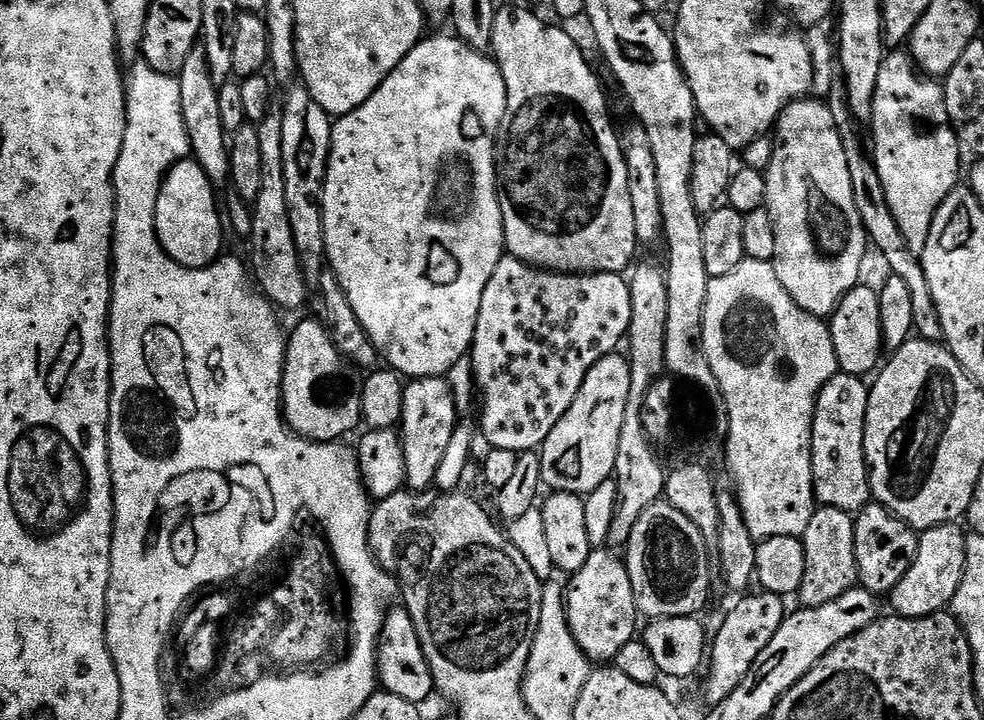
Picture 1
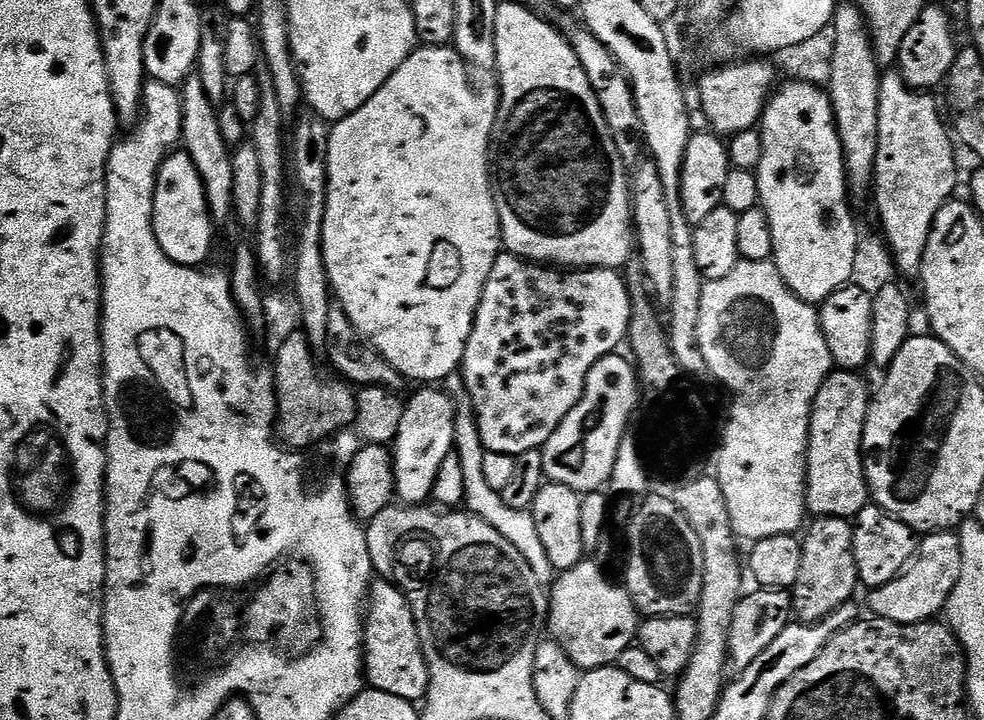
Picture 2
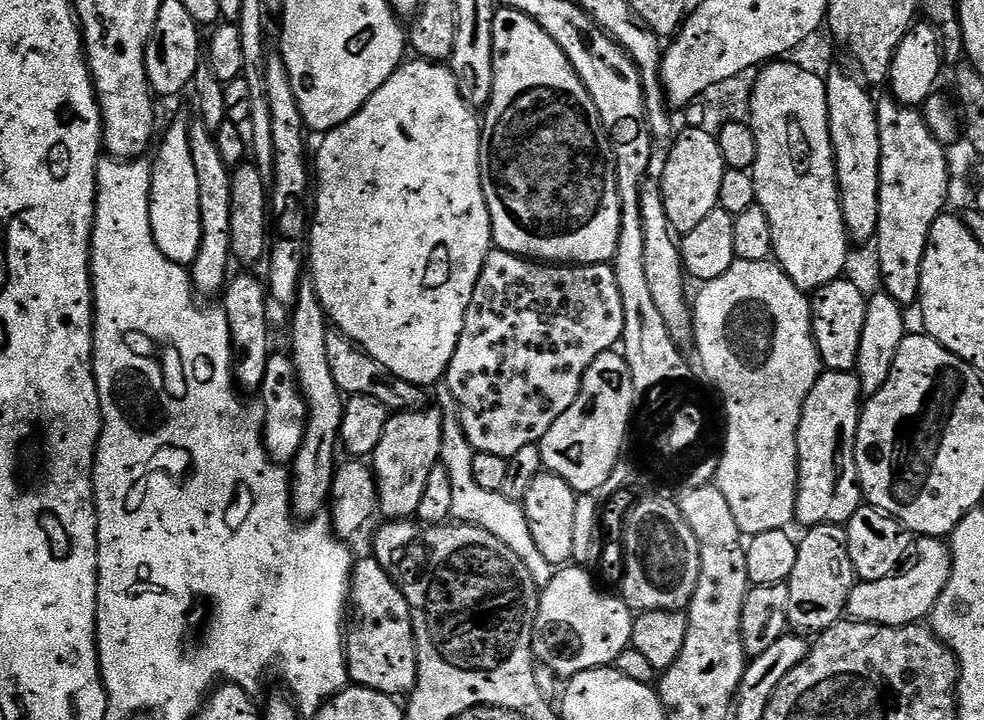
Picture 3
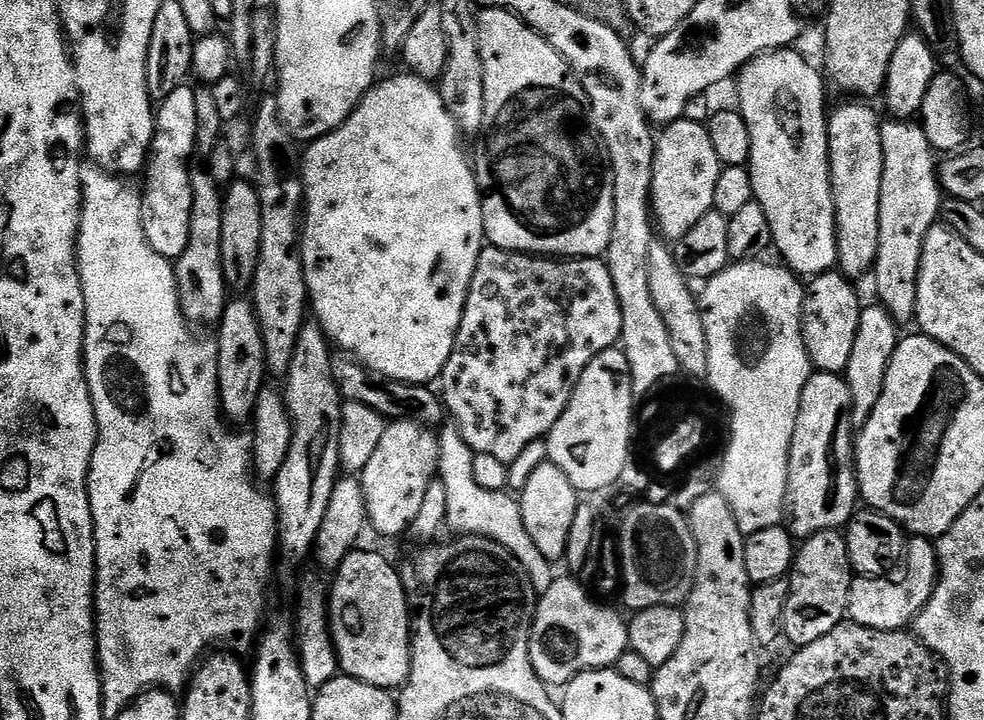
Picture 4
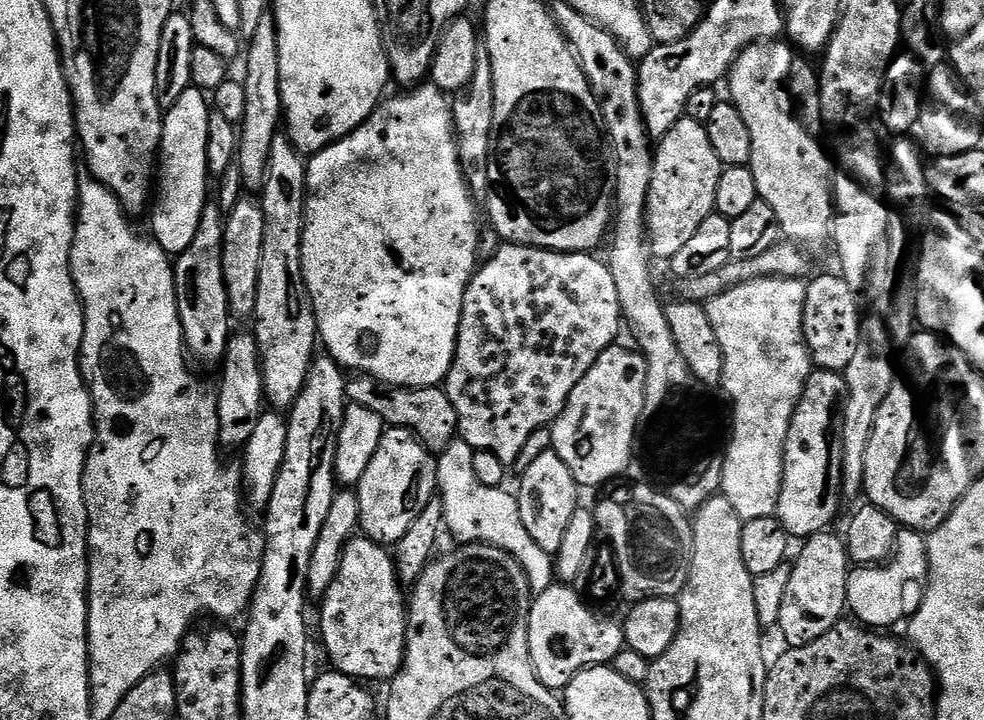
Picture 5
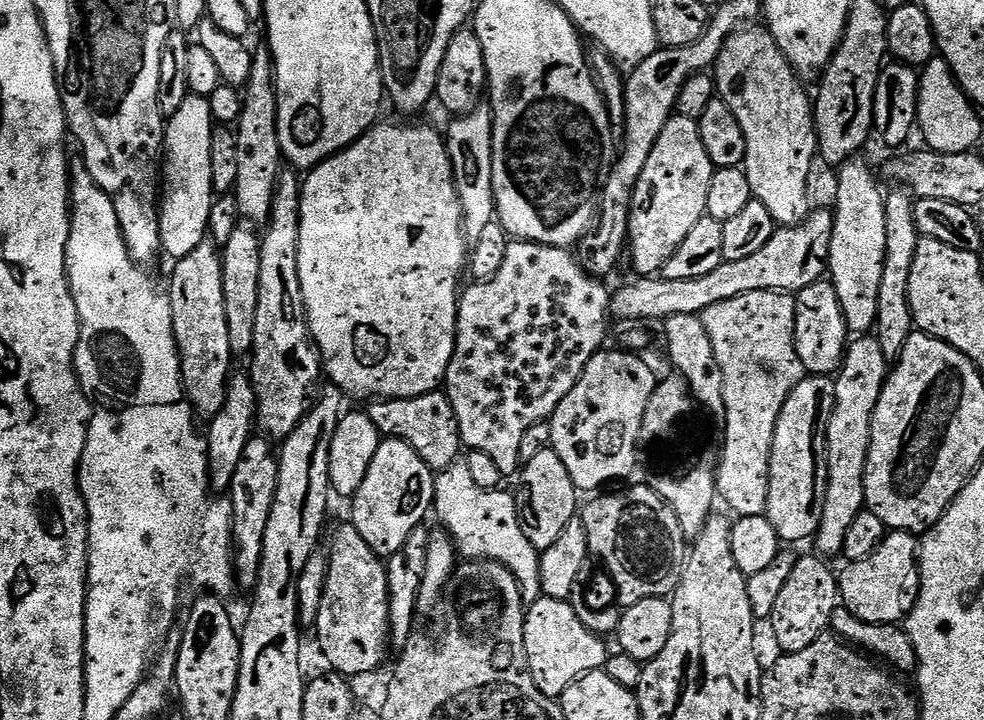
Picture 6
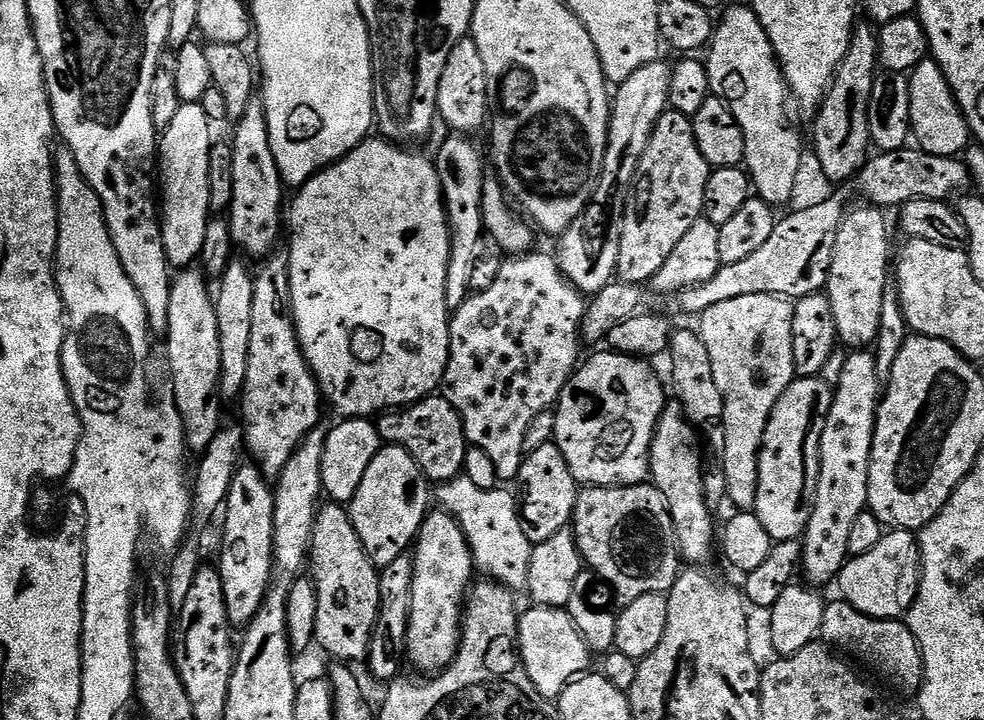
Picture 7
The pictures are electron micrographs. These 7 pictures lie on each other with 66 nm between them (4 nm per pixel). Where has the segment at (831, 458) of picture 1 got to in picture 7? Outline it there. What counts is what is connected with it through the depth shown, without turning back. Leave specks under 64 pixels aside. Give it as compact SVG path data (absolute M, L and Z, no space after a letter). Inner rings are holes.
M802 376L792 381L784 391L782 398L774 406L764 431L764 443L760 445L758 461L758 494L754 509L758 522L766 526L773 542L778 540L800 540L808 529L810 514L816 505L816 487L820 473L820 443L822 430L832 405L833 385L822 380L820 376Z

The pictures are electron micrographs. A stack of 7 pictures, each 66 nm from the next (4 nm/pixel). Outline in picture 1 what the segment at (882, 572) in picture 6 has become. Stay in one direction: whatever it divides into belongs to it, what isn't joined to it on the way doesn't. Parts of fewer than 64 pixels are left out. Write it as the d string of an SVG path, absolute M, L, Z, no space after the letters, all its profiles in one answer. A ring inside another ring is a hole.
M959 523L943 524L937 528L926 528L919 533L918 554L906 570L906 578L894 586L890 593L891 611L906 618L922 618L949 607L964 577L968 536Z

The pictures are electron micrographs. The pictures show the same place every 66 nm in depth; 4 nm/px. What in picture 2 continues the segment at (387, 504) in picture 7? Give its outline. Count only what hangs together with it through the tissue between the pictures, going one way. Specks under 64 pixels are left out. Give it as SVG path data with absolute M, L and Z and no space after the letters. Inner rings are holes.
M424 386L421 392L413 394L400 409L400 421L396 431L396 439L391 445L392 473L396 483L394 496L401 505L420 506L431 497L434 488L434 478L438 476L438 469L442 462L453 455L456 444L456 412L452 409L452 400L444 392L435 392L435 387Z

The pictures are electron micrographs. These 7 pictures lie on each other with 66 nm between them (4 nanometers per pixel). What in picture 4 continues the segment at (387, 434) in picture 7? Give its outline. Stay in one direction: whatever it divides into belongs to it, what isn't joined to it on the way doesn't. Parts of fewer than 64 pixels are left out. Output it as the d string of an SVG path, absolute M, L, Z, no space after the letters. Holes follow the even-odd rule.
M337 351L333 355L332 373L334 382L345 401L362 402L362 406L370 406L372 410L378 410L378 414L392 420L413 420L429 426L445 423L443 420L444 416L446 420L446 405L437 393L435 396L431 392L433 390L431 387L422 384L407 384L401 380L384 376L361 364L355 356L350 356L347 352L342 351Z

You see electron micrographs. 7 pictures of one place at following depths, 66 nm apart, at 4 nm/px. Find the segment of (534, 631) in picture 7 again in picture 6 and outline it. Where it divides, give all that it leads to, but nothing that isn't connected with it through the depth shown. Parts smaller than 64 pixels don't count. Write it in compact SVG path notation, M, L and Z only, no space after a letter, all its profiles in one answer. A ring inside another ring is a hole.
M542 598L524 613L524 653L528 659L528 672L542 694L559 698L579 676L599 672L608 661L610 648L574 614L567 600Z

